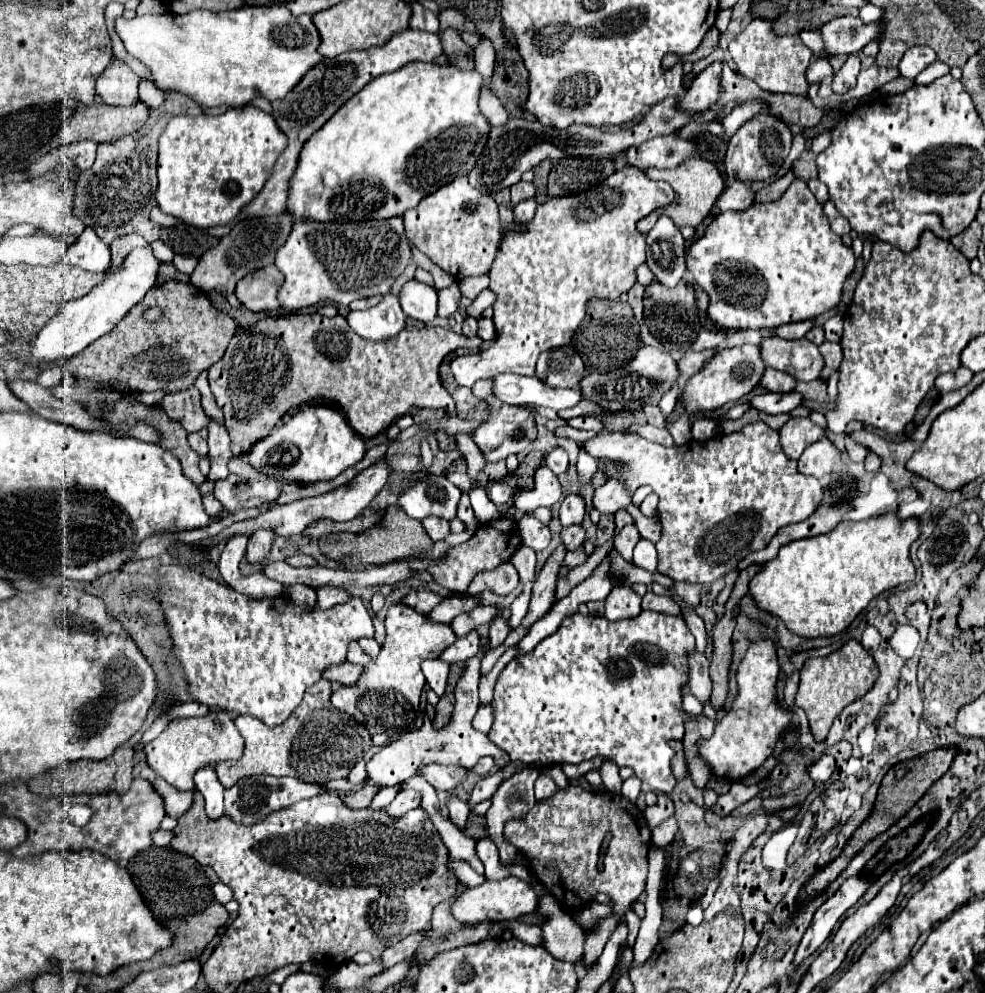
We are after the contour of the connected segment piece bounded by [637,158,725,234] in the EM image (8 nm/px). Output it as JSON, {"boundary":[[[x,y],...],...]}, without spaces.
{"boundary":[[[689,158],[687,162],[683,162],[683,166],[669,170],[667,178],[669,178],[669,184],[675,188],[675,200],[669,206],[657,208],[653,214],[649,214],[647,218],[637,222],[637,230],[643,234],[647,234],[655,226],[657,218],[663,214],[667,214],[679,228],[681,226],[697,226],[709,214],[711,206],[715,204],[715,200],[719,198],[719,194],[725,188],[725,180],[723,180],[721,172],[717,170],[715,164],[711,164],[705,158]]]}

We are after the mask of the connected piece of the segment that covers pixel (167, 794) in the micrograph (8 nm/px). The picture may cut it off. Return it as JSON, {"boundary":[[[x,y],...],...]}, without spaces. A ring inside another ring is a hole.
{"boundary":[[[159,774],[155,776],[153,788],[161,794],[161,798],[165,802],[167,816],[171,816],[171,818],[183,816],[189,810],[189,806],[193,804],[193,790],[177,790],[169,782],[165,782],[165,778]]]}

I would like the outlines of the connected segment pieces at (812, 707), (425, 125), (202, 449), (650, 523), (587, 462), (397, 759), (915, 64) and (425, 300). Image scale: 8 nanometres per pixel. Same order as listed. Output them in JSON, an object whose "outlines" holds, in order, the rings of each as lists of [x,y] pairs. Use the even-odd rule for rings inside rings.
{"outlines":[[[[849,640],[841,650],[825,658],[805,660],[801,668],[801,682],[799,692],[795,696],[795,704],[807,712],[815,740],[823,742],[829,734],[829,726],[839,716],[839,712],[851,702],[863,698],[873,688],[877,678],[879,670],[875,658],[871,658],[871,654],[857,640]]],[[[409,62],[409,66],[393,74],[373,78],[361,94],[350,98],[309,142],[305,142],[299,166],[289,184],[287,210],[295,220],[303,216],[317,222],[385,220],[403,216],[403,212],[415,208],[419,200],[441,186],[459,176],[469,176],[485,150],[491,130],[489,120],[485,120],[479,110],[481,86],[483,76],[477,70],[461,70],[453,64],[439,66],[435,62]]],[[[189,434],[187,440],[189,440],[189,446],[191,446],[199,456],[205,456],[205,454],[209,452],[209,448],[207,448],[207,440],[205,440],[201,434]]],[[[629,506],[627,512],[633,516],[635,526],[637,526],[639,534],[641,534],[643,538],[647,538],[647,540],[651,540],[651,542],[657,542],[657,540],[659,540],[661,526],[659,526],[659,520],[657,520],[657,518],[647,518],[647,516],[643,516],[641,510],[635,508],[635,506]]],[[[579,446],[579,456],[577,456],[577,472],[579,472],[579,480],[585,484],[597,470],[597,460],[591,458],[587,454],[587,450],[581,450]]],[[[481,638],[481,652],[477,656],[469,658],[469,662],[465,662],[465,670],[457,682],[457,704],[455,704],[451,722],[443,730],[433,730],[431,722],[427,722],[427,724],[423,722],[421,730],[409,732],[409,734],[401,736],[399,740],[383,746],[383,750],[377,752],[367,762],[367,778],[371,778],[377,784],[395,786],[395,784],[411,778],[421,764],[445,764],[445,766],[459,764],[459,766],[471,768],[483,756],[495,758],[495,766],[499,766],[499,768],[509,764],[509,756],[505,756],[499,746],[493,746],[493,742],[489,740],[487,734],[471,728],[471,720],[479,708],[477,688],[479,688],[479,678],[481,678],[481,660],[489,650],[491,650],[489,638]]],[[[913,46],[905,52],[905,56],[899,62],[899,74],[905,78],[915,78],[919,72],[923,72],[929,64],[937,60],[935,52],[929,46]]],[[[409,280],[399,292],[399,302],[409,318],[431,322],[437,314],[437,290],[429,284]]]]}

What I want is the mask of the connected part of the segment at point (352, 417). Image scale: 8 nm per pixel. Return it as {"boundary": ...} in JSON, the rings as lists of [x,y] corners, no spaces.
{"boundary":[[[291,314],[291,316],[267,316],[257,324],[239,330],[233,334],[223,358],[215,362],[209,374],[209,386],[225,416],[225,426],[231,436],[231,452],[235,456],[243,456],[251,450],[255,442],[265,438],[281,416],[291,410],[299,408],[301,404],[315,402],[319,398],[335,400],[347,414],[351,428],[363,436],[371,438],[387,430],[399,416],[407,414],[413,406],[417,408],[437,408],[449,414],[449,418],[457,416],[455,400],[443,388],[439,380],[439,366],[443,358],[457,350],[457,348],[481,348],[483,340],[479,336],[467,338],[457,334],[449,328],[441,326],[405,326],[401,334],[385,342],[369,342],[355,334],[343,316],[325,318],[319,314]]]}

